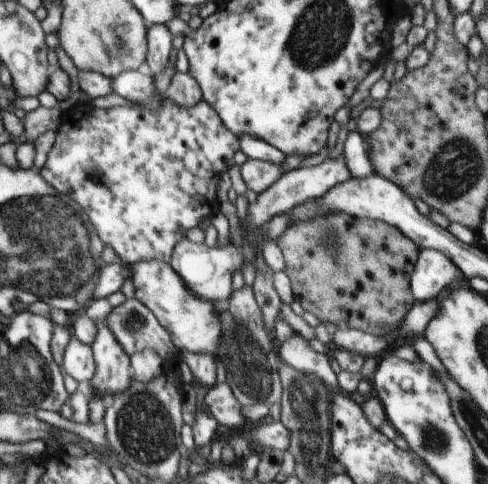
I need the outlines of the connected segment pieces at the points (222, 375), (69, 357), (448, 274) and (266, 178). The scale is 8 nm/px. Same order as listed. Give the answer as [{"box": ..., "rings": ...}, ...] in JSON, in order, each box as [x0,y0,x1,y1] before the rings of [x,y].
[{"box":[130,260,226,385],"rings":[[[138,260],[130,268],[132,268],[130,279],[134,286],[134,299],[144,304],[156,316],[160,326],[170,334],[178,353],[212,354],[217,361],[215,385],[226,382],[226,368],[218,360],[218,344],[222,344],[222,324],[220,324],[220,313],[214,310],[214,302],[194,296],[190,288],[186,288],[182,276],[178,276],[178,272],[174,272],[169,263]]]},{"box":[60,332,96,386],"rings":[[[73,332],[60,368],[64,376],[71,376],[83,386],[94,378],[96,366],[92,348],[90,345],[82,344]]]},{"box":[410,248,460,302],"rings":[[[430,248],[420,250],[410,280],[414,302],[428,302],[438,298],[458,278],[460,272],[442,252]]]},{"box":[241,155,306,193],"rings":[[[286,155],[286,161],[282,165],[276,165],[259,159],[248,159],[241,166],[242,179],[248,189],[255,193],[262,193],[274,182],[277,182],[287,171],[293,171],[300,167],[306,157],[301,155]]]}]

